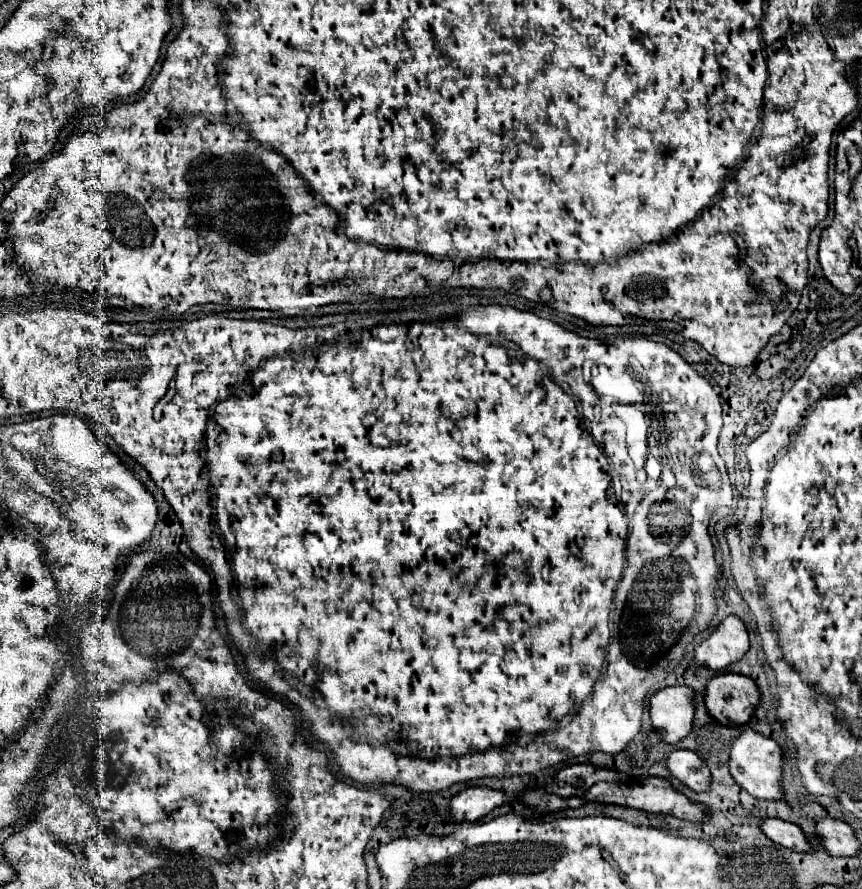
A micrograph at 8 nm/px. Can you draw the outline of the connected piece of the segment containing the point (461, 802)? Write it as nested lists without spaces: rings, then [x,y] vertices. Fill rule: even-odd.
[[[468,787],[450,801],[450,817],[454,821],[478,821],[492,809],[510,801],[510,793],[488,787]]]

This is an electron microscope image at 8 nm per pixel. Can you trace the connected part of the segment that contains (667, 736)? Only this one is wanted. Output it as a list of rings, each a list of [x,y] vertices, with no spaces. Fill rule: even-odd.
[[[688,685],[664,687],[652,697],[652,725],[670,745],[676,745],[692,731],[694,715],[694,689]]]

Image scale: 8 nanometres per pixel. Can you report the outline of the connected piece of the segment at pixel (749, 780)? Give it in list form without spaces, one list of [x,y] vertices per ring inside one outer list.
[[[742,727],[740,737],[732,745],[730,773],[744,791],[748,791],[750,795],[754,795],[758,799],[768,799],[768,801],[782,799],[784,797],[782,765],[784,765],[782,749],[774,739],[768,739],[756,731],[752,731],[750,727]]]

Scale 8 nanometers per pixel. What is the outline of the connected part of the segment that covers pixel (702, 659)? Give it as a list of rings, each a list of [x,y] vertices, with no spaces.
[[[730,615],[696,647],[696,663],[712,671],[724,671],[732,663],[738,663],[748,649],[750,641],[744,623],[736,615]]]

